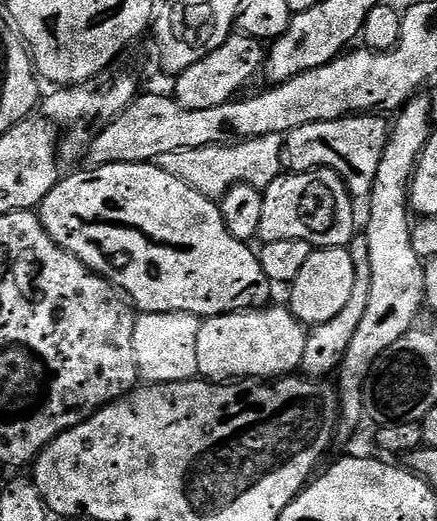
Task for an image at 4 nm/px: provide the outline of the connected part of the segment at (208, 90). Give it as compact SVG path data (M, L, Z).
M236 31L222 43L206 59L198 59L194 67L186 67L175 78L176 90L174 96L176 102L182 107L192 111L206 111L206 107L218 107L222 103L233 100L252 80L261 76L266 60L265 42L256 37L248 37L245 33Z

